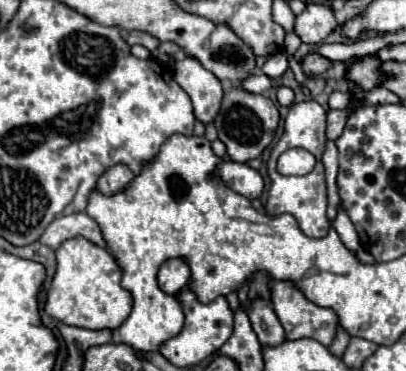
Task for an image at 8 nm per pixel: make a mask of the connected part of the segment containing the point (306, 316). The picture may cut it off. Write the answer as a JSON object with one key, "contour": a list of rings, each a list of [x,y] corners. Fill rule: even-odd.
{"contour":[[[270,281],[270,291],[272,291],[272,307],[290,341],[312,337],[326,347],[332,345],[332,341],[336,337],[336,329],[338,329],[338,319],[332,309],[322,309],[322,307],[310,303],[298,289],[294,289],[292,283],[286,283],[286,281]]]}

